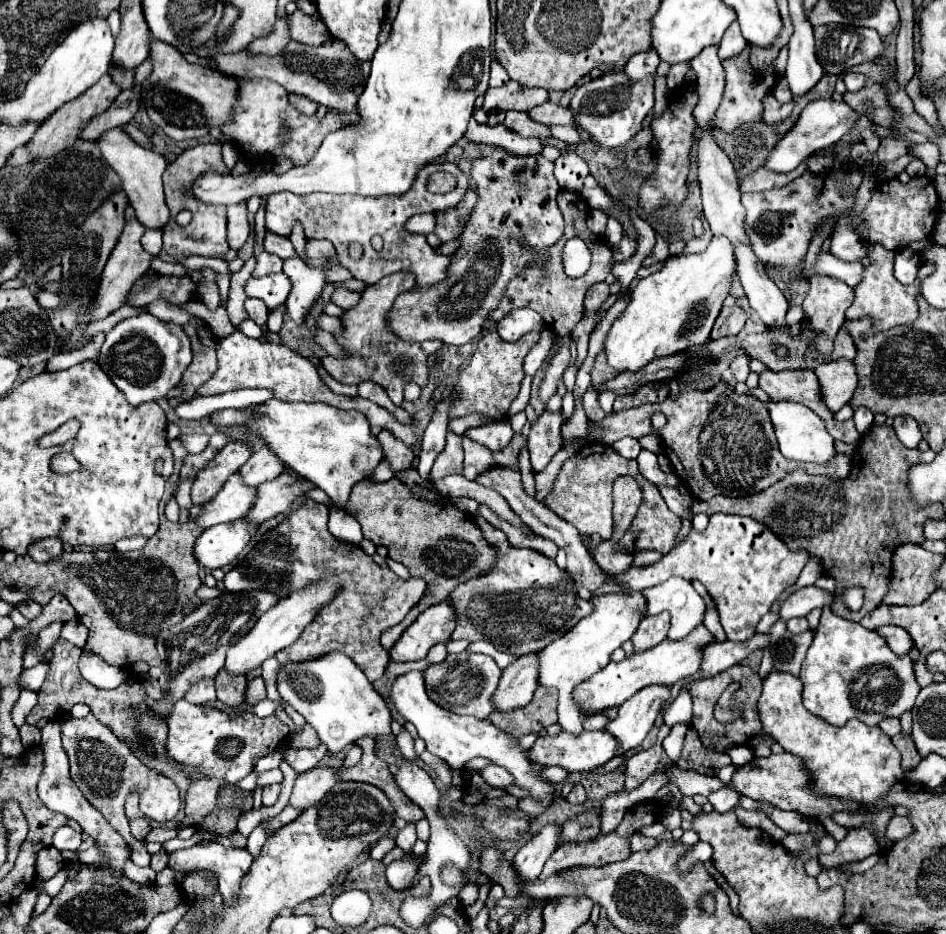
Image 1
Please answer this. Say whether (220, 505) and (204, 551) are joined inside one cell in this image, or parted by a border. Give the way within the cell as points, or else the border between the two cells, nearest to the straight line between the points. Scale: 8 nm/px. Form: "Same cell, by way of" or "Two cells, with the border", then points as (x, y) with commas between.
Two cells, with the border (204, 529), (211, 528), (211, 526), (216, 526), (222, 523), (232, 522), (238, 520), (239, 518), (243, 519), (244, 517), (246, 517)

